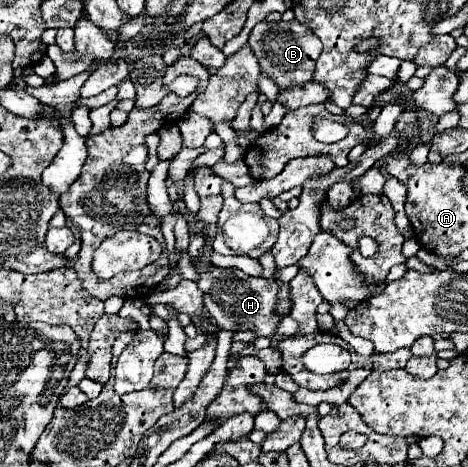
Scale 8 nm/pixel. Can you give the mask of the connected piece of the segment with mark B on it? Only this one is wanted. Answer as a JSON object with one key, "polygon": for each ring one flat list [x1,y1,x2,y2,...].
{"polygon":[[295,19,289,23,285,23,285,21,281,21,281,23,261,21,251,31,249,45,259,59,261,71,267,77,271,77,279,85,279,89,285,89,291,85,303,85,303,83,313,79,315,61,319,57,319,37,309,27,301,25,299,21,295,21]]}

